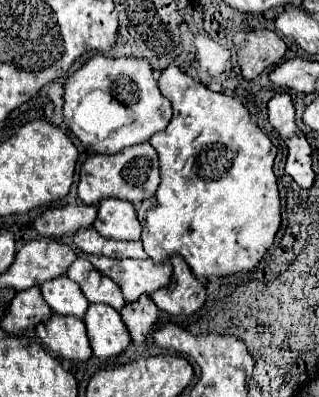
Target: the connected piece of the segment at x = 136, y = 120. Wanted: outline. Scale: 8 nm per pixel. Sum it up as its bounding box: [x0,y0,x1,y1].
[64,54,172,154]

